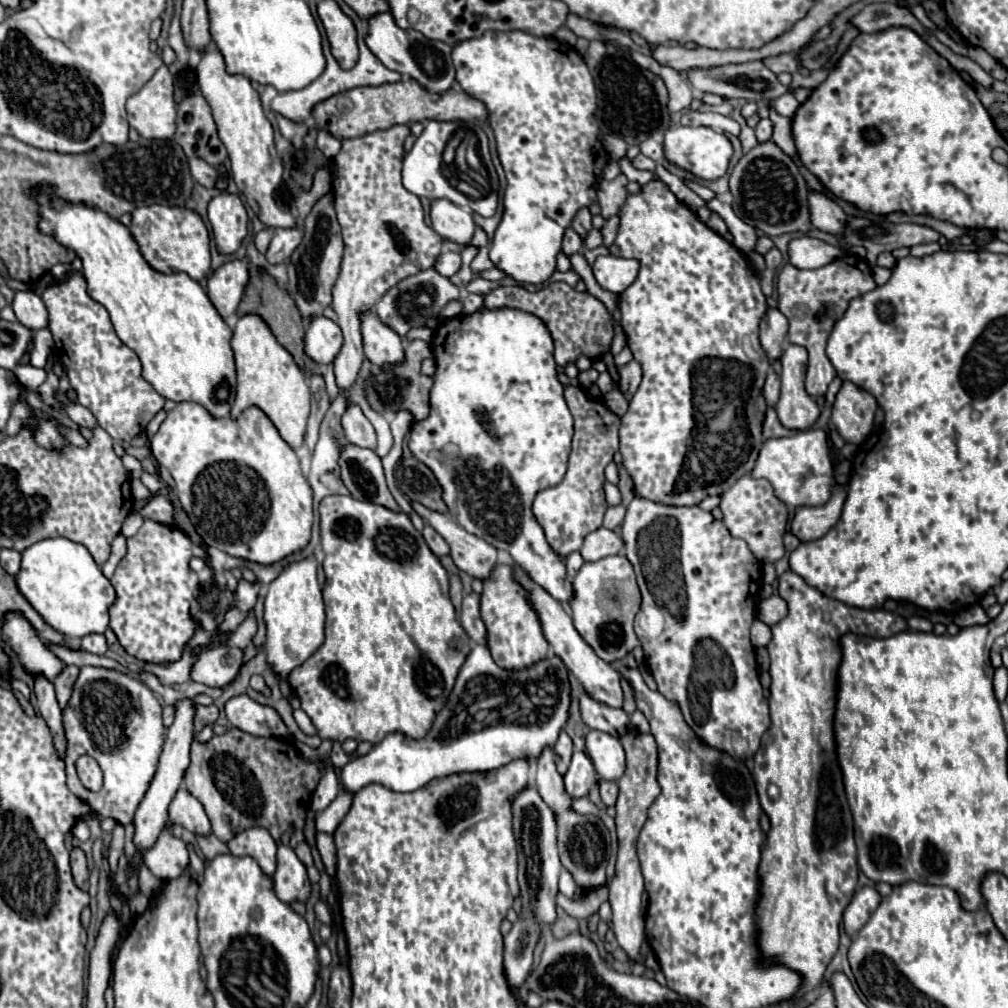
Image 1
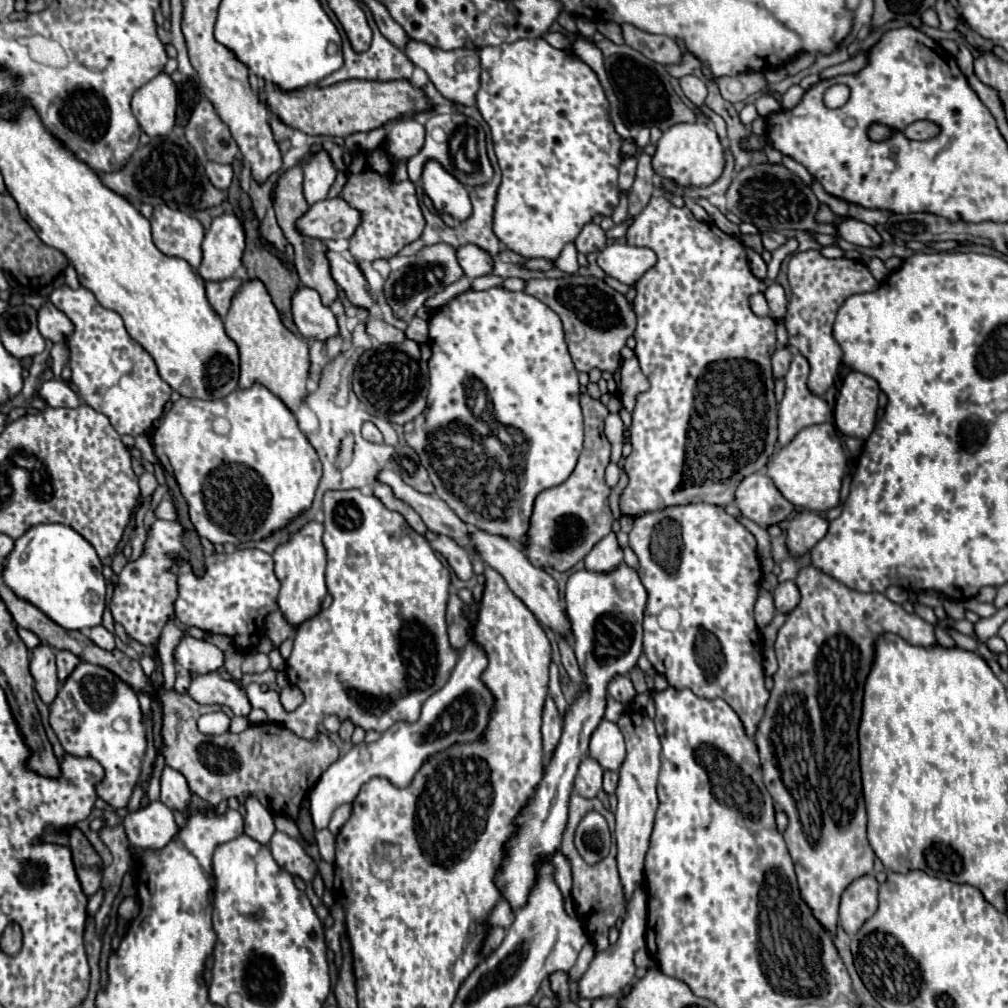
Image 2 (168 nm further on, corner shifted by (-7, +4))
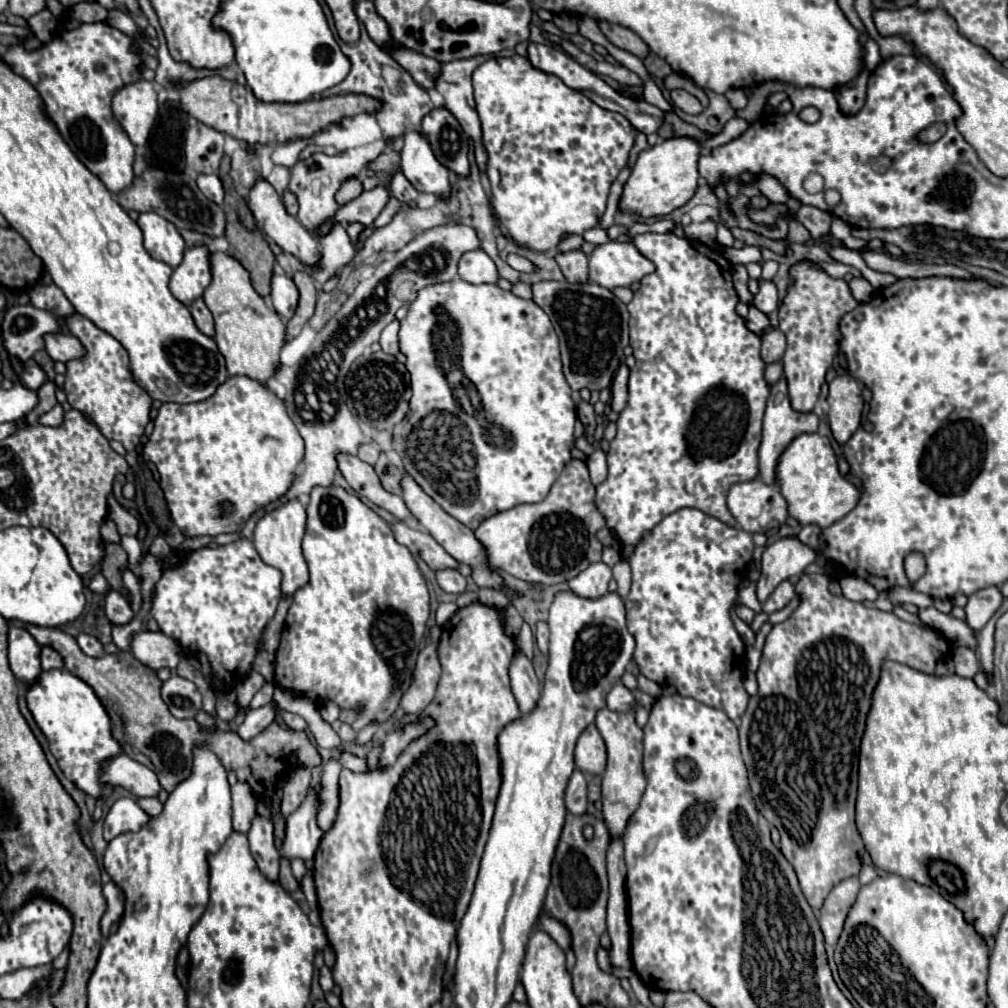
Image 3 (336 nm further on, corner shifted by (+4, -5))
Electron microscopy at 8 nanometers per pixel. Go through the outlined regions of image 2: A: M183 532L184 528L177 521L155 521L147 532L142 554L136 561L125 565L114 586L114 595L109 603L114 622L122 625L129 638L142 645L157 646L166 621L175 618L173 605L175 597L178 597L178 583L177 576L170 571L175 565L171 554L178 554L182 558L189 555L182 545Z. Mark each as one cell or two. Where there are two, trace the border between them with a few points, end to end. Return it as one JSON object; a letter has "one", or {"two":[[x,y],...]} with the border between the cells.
{"A":"one"}

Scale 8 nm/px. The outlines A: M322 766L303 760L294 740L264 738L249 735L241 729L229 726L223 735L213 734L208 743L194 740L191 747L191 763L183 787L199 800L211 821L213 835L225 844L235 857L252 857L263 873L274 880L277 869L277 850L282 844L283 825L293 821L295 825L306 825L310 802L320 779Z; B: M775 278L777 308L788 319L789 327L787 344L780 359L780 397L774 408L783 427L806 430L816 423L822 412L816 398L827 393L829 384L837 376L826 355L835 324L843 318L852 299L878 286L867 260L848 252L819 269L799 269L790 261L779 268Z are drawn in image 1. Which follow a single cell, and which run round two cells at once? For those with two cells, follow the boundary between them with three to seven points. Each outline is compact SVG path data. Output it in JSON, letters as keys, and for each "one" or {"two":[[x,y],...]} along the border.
{"A":{"two":[[228,844],[239,832],[251,827],[262,827],[276,842],[277,846]]},"B":{"two":[[787,342],[800,344],[806,350],[807,364],[804,386],[815,398]]}}

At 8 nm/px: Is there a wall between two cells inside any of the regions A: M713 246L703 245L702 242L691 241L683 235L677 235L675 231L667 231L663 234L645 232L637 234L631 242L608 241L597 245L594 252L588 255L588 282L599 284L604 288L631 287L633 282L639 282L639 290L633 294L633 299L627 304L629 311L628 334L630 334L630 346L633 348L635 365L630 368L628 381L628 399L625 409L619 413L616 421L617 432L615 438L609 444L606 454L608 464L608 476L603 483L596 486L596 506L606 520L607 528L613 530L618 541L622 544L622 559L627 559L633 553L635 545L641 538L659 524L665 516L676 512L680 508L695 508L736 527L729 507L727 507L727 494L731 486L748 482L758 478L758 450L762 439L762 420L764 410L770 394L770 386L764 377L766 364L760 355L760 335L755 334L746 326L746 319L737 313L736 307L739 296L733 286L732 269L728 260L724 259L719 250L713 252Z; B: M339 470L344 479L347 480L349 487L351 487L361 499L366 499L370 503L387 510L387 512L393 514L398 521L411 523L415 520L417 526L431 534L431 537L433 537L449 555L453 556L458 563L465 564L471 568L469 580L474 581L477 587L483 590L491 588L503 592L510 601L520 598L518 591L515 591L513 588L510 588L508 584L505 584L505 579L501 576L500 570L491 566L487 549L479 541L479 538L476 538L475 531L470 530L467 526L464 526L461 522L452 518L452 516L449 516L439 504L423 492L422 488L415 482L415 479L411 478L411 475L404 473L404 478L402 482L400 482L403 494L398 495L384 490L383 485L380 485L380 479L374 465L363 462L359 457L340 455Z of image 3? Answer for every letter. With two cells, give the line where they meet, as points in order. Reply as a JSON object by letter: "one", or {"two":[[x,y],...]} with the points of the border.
{"A":{"two":[[632,242],[654,266],[653,271],[645,275],[640,281]]},"B":{"two":[[402,495],[402,500],[413,519]]}}

